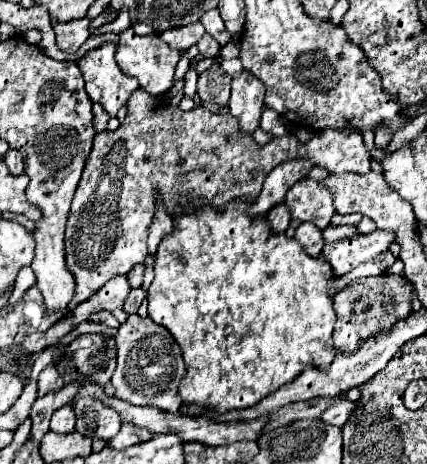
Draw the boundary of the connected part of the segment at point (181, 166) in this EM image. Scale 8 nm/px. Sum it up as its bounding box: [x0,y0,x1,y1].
[66,87,370,311]

